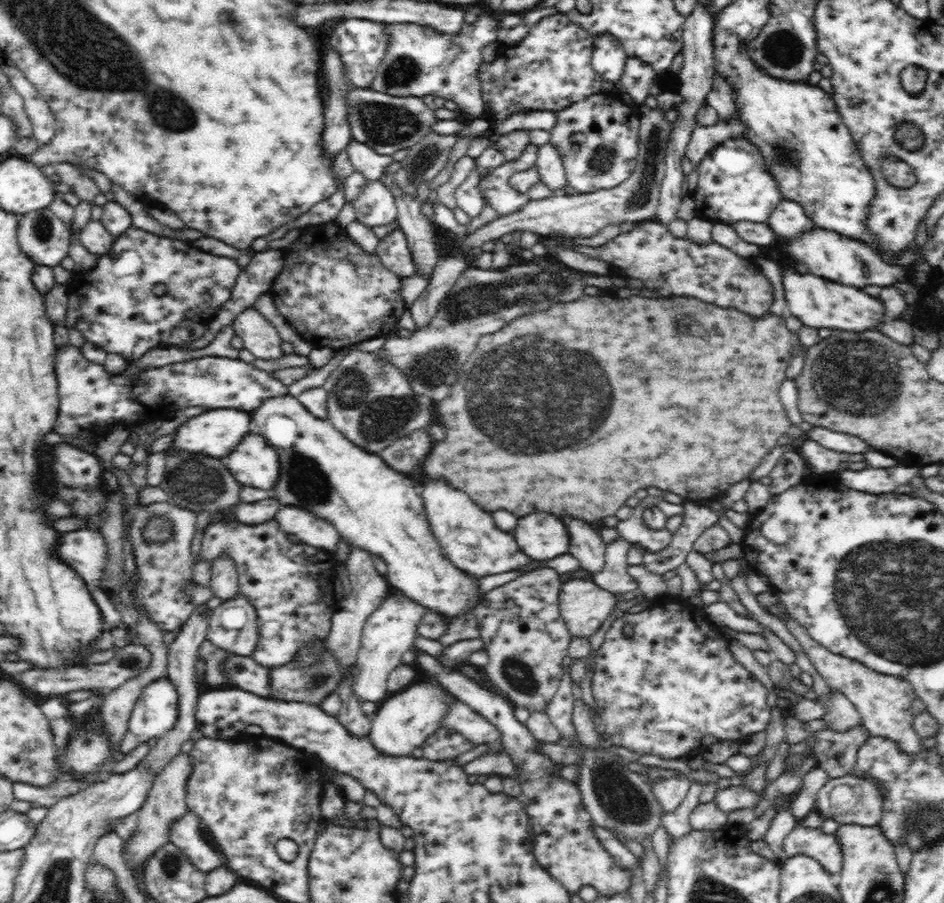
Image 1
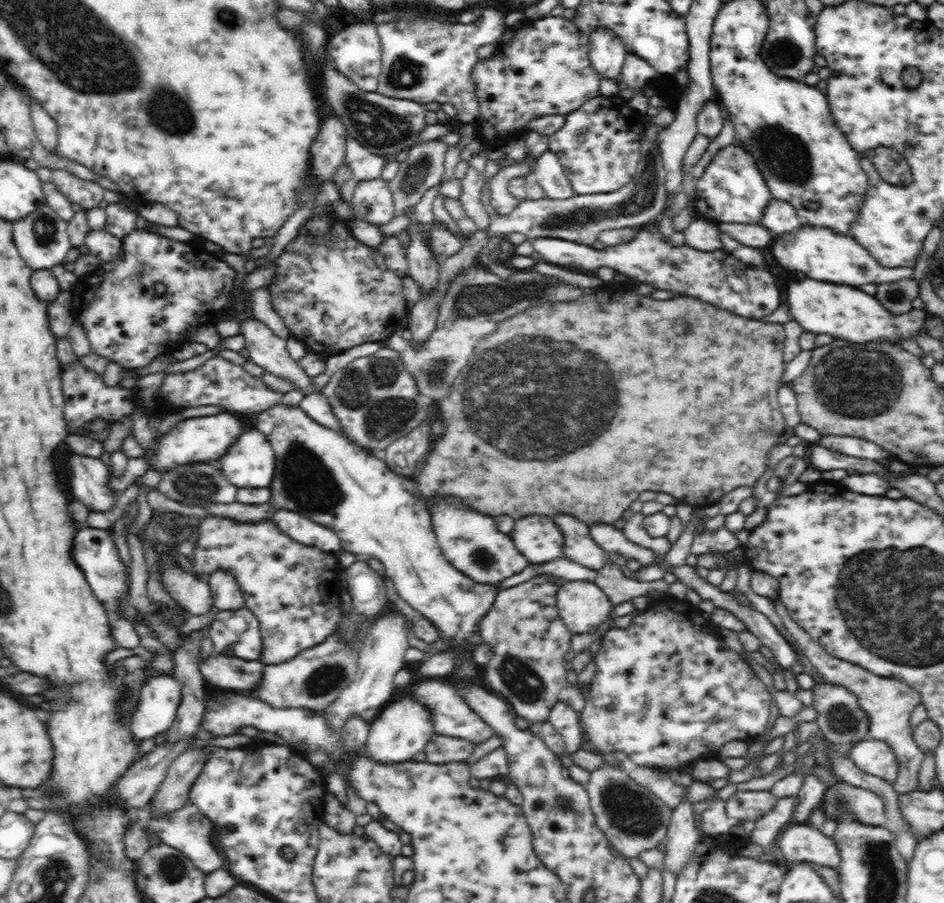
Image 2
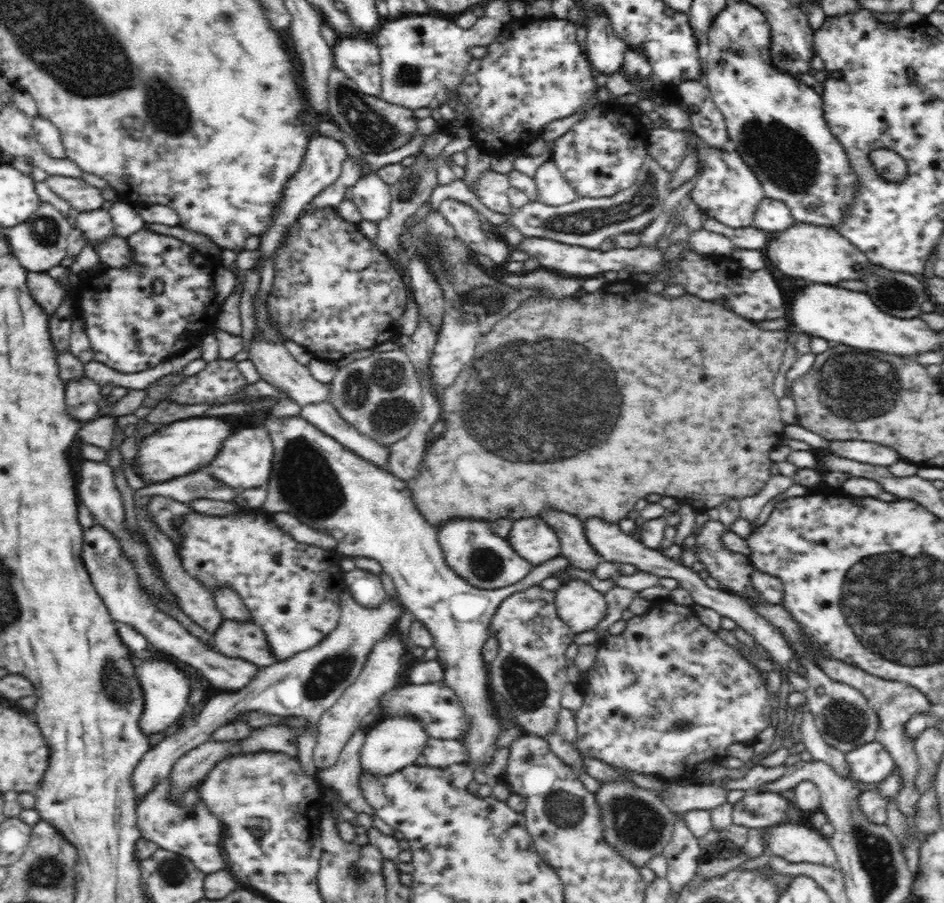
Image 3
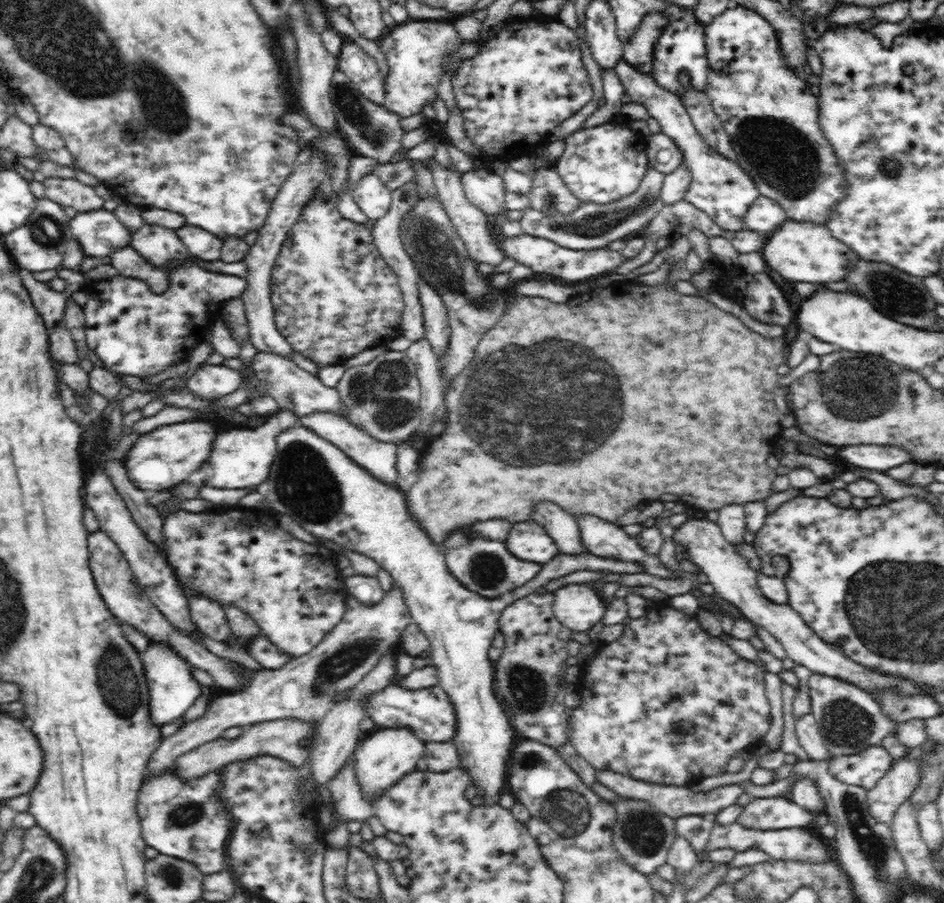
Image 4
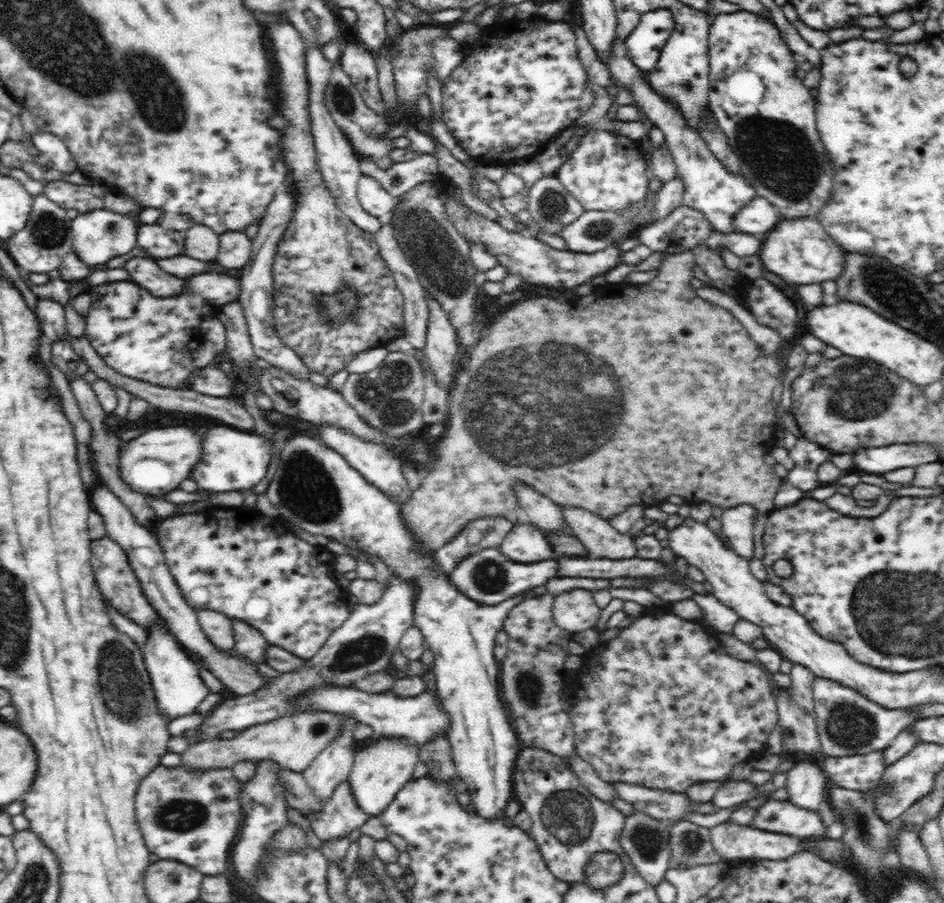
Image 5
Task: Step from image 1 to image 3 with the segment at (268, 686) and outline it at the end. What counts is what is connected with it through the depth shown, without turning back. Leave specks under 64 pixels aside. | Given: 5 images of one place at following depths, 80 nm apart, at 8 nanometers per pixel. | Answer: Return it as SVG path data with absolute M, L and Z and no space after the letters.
M94 524L84 530L82 559L85 570L89 573L89 578L104 605L108 608L112 619L117 623L133 626L147 638L151 649L163 651L186 662L196 668L210 685L226 688L228 692L246 688L249 682L252 682L252 678L258 674L260 665L252 664L241 658L232 658L209 648L198 637L194 637L184 629L178 620L161 612L140 585L134 566L121 550L114 535L102 526Z

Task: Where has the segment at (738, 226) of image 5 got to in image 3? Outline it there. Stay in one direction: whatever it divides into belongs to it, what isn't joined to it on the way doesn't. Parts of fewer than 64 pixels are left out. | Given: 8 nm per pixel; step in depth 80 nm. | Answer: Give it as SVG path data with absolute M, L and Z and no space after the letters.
M764 198L760 202L760 206L756 208L756 213L754 213L753 220L754 227L760 230L770 230L770 232L767 232L768 234L782 232L782 230L786 230L788 226L794 224L794 218L792 218L788 206L782 204L781 201L770 198Z

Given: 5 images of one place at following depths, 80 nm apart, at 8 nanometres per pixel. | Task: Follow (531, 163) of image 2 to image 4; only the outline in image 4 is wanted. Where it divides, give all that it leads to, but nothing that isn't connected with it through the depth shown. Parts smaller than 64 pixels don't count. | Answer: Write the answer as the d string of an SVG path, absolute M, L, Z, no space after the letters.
M487 168L472 169L461 174L466 199L487 217L506 210L506 190L502 177Z

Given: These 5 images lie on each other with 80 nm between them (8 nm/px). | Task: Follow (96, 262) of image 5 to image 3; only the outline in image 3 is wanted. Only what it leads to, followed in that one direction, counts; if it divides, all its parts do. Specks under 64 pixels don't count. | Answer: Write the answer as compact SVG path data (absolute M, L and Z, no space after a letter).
M104 209L81 212L75 219L70 220L70 223L80 229L86 237L87 244L92 247L116 235L110 213Z

